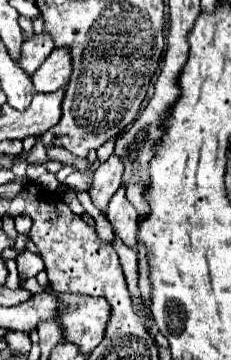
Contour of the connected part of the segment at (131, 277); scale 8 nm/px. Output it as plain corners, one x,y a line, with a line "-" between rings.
118,237
114,241
114,249
120,255
120,263
122,263
122,269
124,269
124,275
126,275
126,283
128,283
132,301
140,303
140,297
136,293
136,289
138,289
138,259
136,259
136,251
128,249
124,243
120,243

